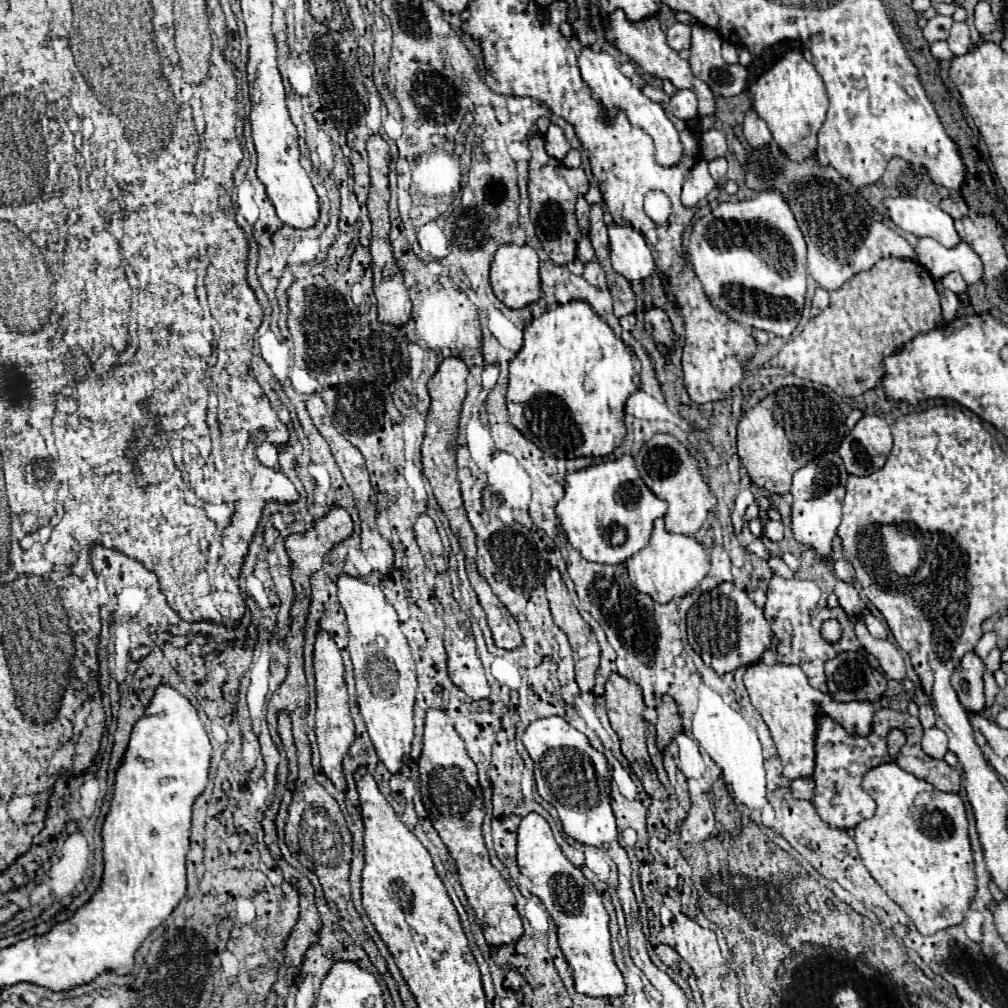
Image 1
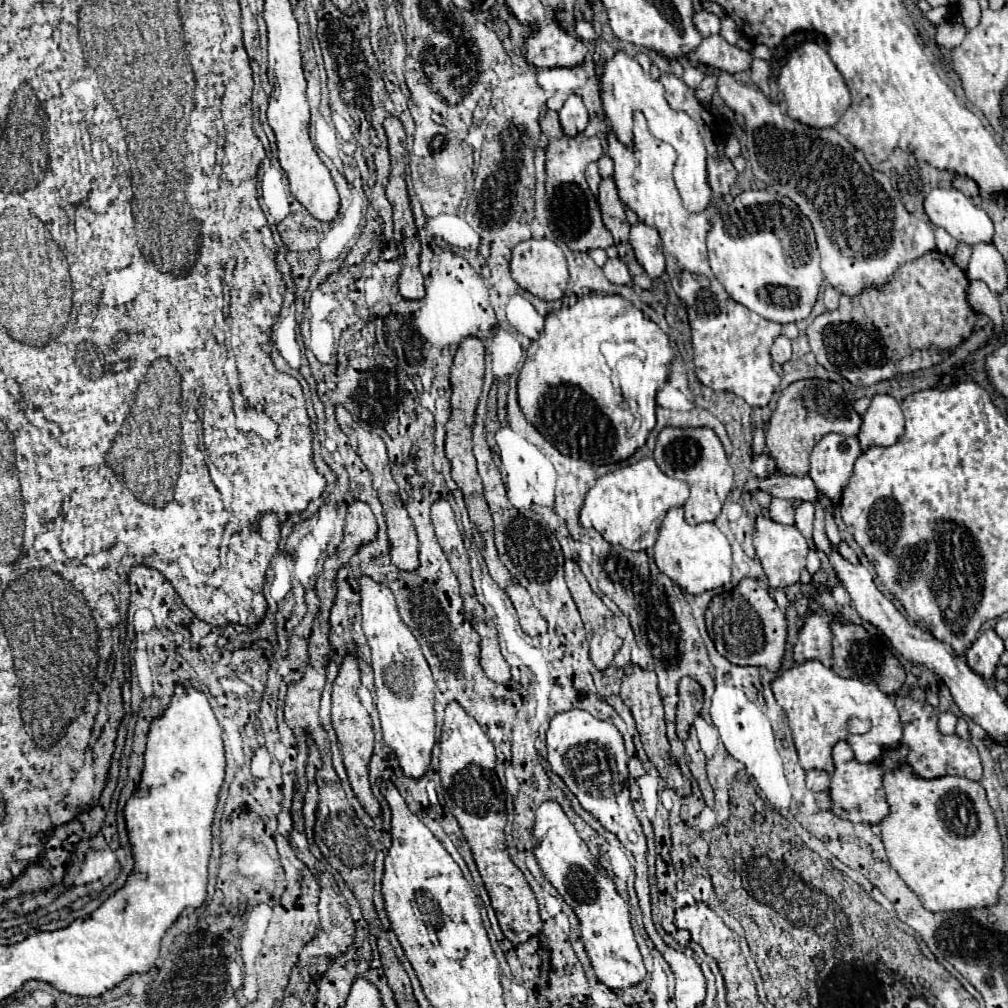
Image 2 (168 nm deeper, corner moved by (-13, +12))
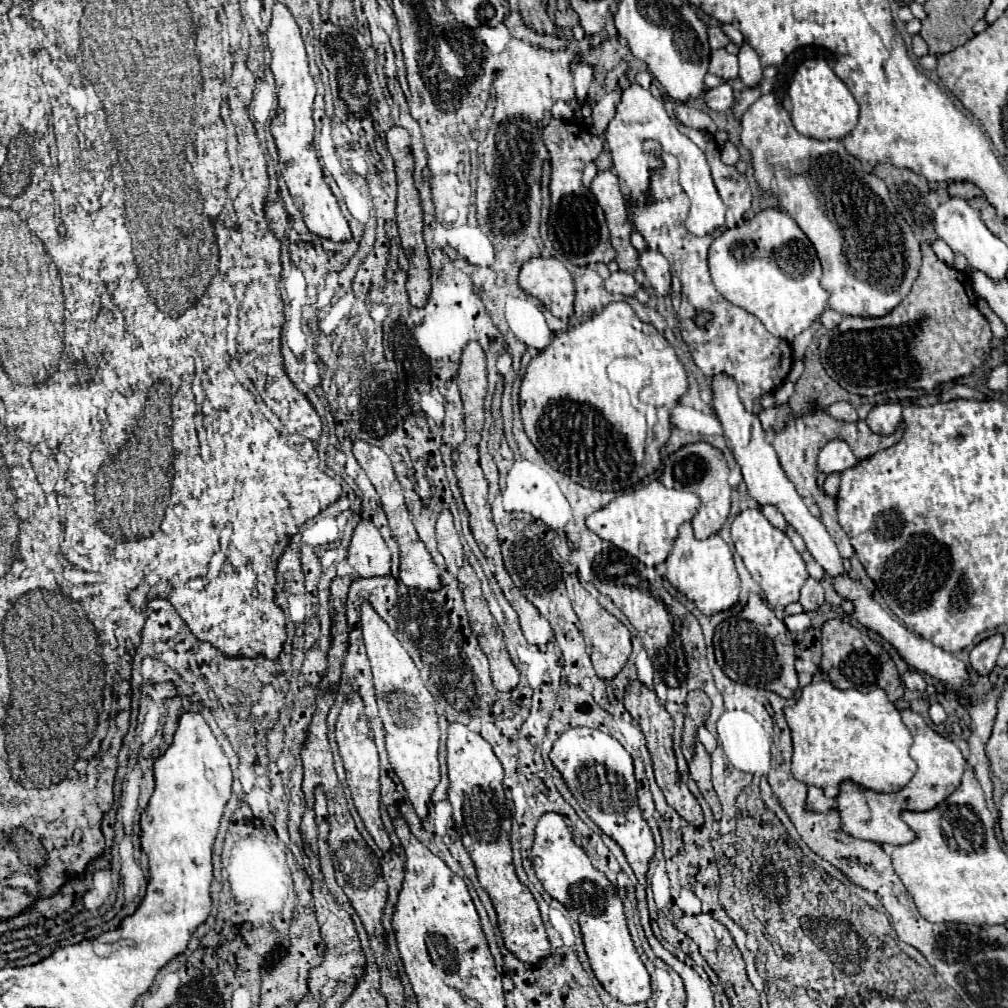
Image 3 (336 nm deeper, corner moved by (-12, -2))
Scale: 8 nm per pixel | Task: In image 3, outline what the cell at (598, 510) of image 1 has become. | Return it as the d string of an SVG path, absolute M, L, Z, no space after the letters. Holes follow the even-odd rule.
M654 480L650 484L638 484L630 494L614 498L606 508L588 516L586 524L604 540L626 550L646 566L658 566L666 562L672 552L672 544L678 536L678 528L690 522L700 508L700 498L692 492L670 490L662 482Z

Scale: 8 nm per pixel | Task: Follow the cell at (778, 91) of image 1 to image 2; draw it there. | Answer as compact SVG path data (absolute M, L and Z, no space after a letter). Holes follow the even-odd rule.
M816 42L803 43L803 46L799 46L789 56L787 64L781 68L777 86L779 92L785 96L787 116L811 128L833 128L851 104L851 96L843 76L831 62L827 50Z

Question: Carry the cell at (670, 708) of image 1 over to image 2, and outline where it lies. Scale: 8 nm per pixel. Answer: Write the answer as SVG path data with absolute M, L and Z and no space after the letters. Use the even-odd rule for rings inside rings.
M681 678L679 682L679 704L677 704L677 736L679 740L687 740L687 732L695 716L699 716L703 706L703 688L691 680Z

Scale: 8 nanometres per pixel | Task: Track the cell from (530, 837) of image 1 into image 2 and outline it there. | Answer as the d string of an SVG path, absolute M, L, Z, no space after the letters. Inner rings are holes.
M543 802L537 808L533 836L537 840L533 854L543 876L557 888L557 892L579 918L581 940L597 980L609 988L627 988L639 984L647 972L629 924L629 906L617 894L613 880L599 866L597 858L589 852L585 842L577 836L573 824L557 802Z

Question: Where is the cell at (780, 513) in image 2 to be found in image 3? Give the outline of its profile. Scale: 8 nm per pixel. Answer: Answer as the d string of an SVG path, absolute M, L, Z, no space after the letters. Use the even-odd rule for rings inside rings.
M766 504L766 506L762 506L762 512L764 512L764 516L770 520L770 524L774 524L776 528L780 528L780 530L786 530L786 520L784 520L784 516L782 516L782 512L776 508L776 506L772 506L772 504Z

